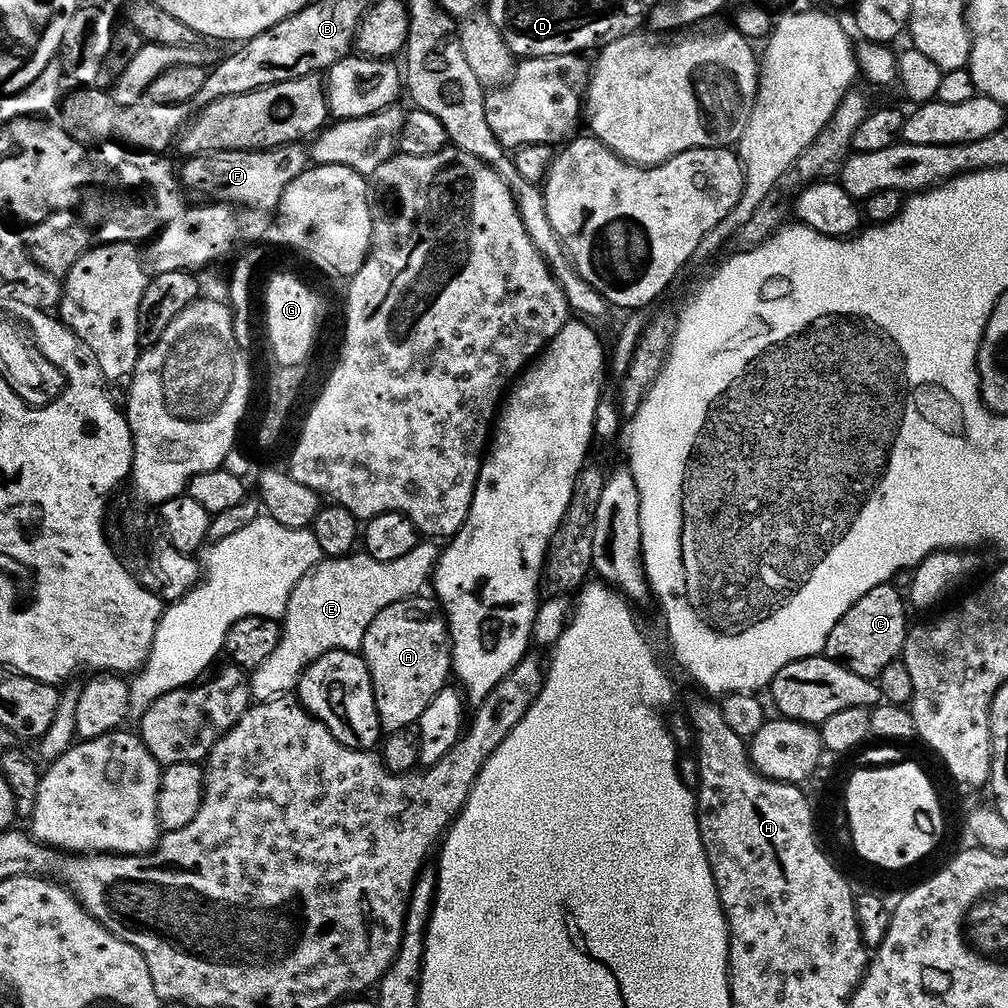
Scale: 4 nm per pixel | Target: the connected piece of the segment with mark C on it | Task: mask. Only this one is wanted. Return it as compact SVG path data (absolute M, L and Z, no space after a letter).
M889 582L874 586L874 590L866 590L866 594L862 594L862 598L858 598L858 602L834 622L834 630L830 630L824 643L823 655L854 670L854 674L879 677L880 671L903 653L910 627L905 597L894 585Z

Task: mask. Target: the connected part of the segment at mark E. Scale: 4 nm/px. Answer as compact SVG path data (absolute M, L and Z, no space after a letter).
M417 542L414 550L390 562L378 562L378 558L363 550L346 556L330 556L302 574L288 599L278 644L262 666L251 669L252 700L273 700L291 693L310 662L330 650L357 651L364 641L366 626L374 622L378 610L386 610L386 606L394 602L413 599L419 593L416 591L429 583L438 555L437 545L432 544L435 543Z

